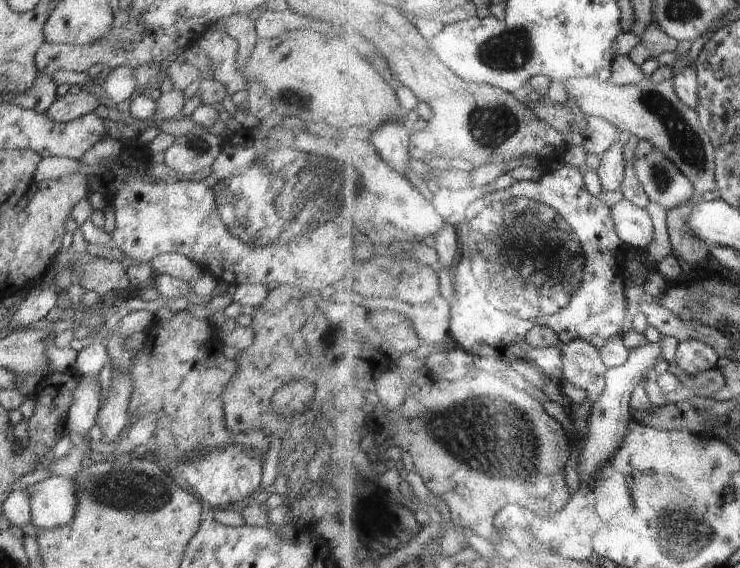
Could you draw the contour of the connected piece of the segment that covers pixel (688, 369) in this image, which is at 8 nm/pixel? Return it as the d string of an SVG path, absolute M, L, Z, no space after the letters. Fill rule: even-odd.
M691 339L679 343L677 364L688 376L699 377L709 370L719 369L718 350L702 340Z

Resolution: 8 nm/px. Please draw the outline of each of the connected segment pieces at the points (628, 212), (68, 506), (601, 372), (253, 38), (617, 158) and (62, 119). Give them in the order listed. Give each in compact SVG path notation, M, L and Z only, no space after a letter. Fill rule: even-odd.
M623 199L612 210L618 235L623 242L635 250L649 249L656 238L656 228L647 208Z
M74 475L52 476L26 488L28 496L32 498L30 500L31 524L37 529L68 526L74 520L78 508L74 477Z
M578 338L564 346L566 354L566 378L576 387L587 390L592 396L602 397L606 391L607 365L594 342Z
M232 14L230 18L222 18L220 24L224 24L222 30L225 34L232 36L238 42L238 51L236 52L236 66L241 71L246 68L248 60L258 42L258 34L254 17L242 16L242 14Z
M626 139L616 142L616 146L612 146L602 157L598 172L605 192L618 191L624 184L624 172L628 168L624 158L624 146L626 146Z
M84 91L78 94L68 93L44 110L46 118L56 123L66 123L77 120L80 116L91 114L103 103L94 94Z

